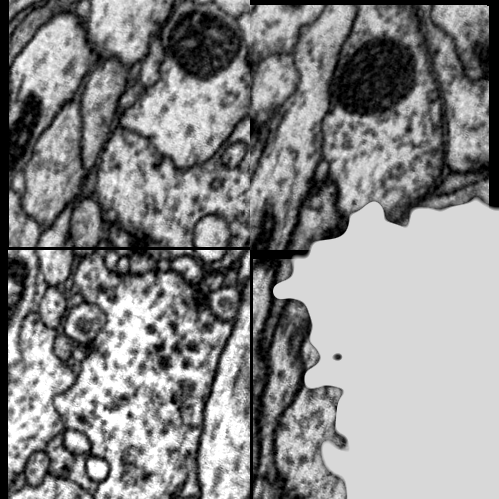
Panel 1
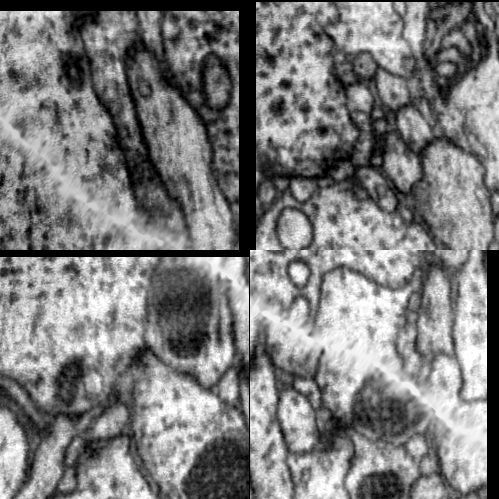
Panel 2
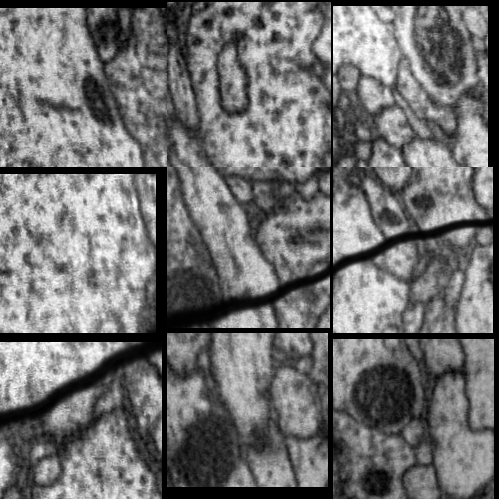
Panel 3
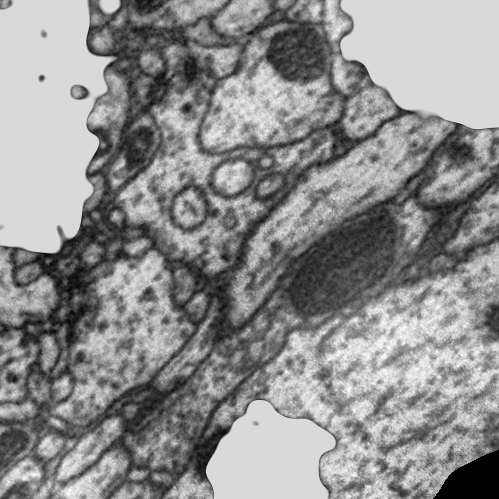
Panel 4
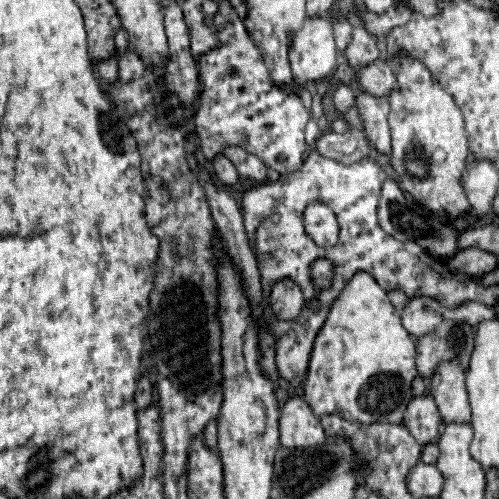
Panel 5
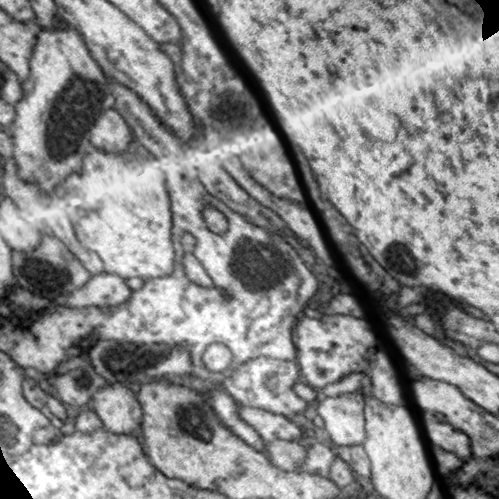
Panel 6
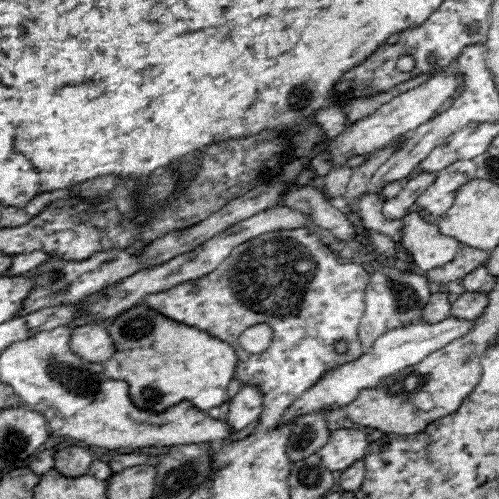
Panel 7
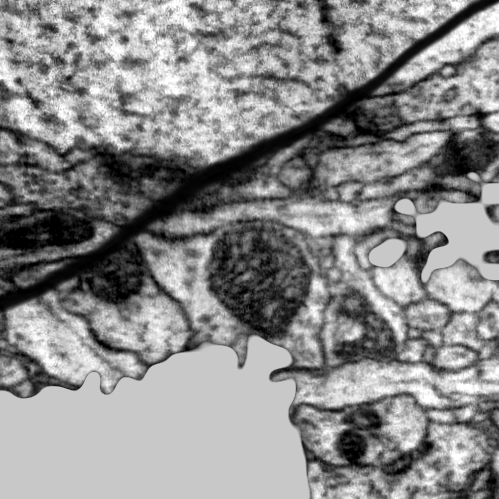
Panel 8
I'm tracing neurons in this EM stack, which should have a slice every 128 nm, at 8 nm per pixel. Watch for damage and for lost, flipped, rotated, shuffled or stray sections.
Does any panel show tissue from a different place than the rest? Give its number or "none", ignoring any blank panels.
none

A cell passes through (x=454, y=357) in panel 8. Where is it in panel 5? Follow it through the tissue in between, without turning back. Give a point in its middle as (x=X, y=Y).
(x=377, y=78)

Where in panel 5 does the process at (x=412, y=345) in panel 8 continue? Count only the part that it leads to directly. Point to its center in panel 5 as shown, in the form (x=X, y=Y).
(x=373, y=110)

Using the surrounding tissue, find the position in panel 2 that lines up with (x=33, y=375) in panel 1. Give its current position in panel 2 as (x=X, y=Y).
(x=384, y=29)

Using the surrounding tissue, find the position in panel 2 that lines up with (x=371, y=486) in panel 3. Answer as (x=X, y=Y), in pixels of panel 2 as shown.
(x=373, y=492)

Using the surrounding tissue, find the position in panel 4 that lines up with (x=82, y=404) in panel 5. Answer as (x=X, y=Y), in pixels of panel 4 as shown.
(x=470, y=307)

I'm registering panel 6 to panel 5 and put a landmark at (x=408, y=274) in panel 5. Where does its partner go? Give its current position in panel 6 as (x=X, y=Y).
(x=130, y=311)

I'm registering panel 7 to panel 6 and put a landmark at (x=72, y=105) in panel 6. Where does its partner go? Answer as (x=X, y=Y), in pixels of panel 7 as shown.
(x=51, y=364)

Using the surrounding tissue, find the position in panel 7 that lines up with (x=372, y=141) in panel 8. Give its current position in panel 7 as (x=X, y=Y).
(x=347, y=122)

